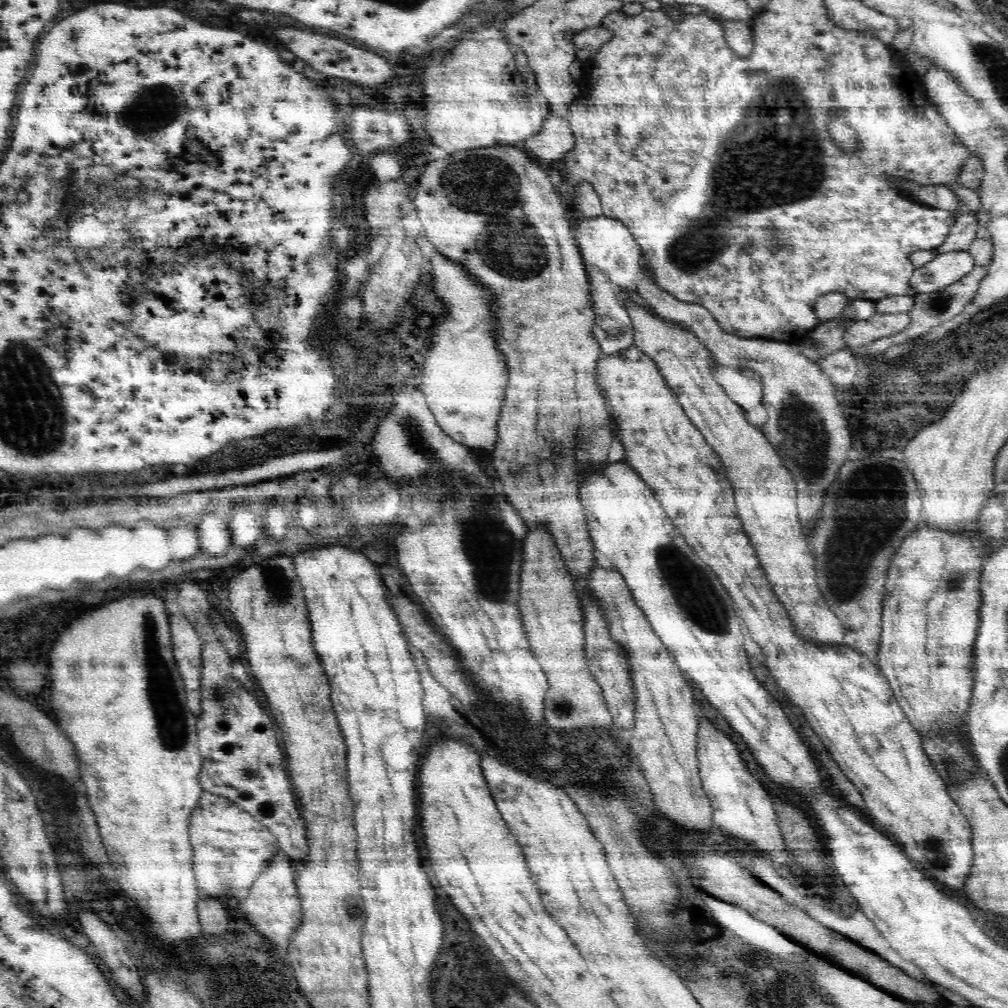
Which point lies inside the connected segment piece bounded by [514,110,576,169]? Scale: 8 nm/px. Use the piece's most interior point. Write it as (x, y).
(555, 137)

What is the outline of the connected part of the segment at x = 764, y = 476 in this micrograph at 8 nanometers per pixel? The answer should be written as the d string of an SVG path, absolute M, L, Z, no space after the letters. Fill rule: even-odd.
M621 291L620 299L628 311L634 327L634 345L642 350L645 355L654 360L658 365L658 371L666 379L668 387L677 396L688 418L694 426L704 435L706 442L716 451L725 466L727 477L730 479L734 494L736 494L736 506L738 516L742 520L742 528L750 541L750 544L758 554L760 566L766 573L774 594L786 609L794 630L803 640L817 642L818 644L845 644L845 628L836 613L831 610L825 596L820 592L817 585L815 560L809 544L807 534L799 521L796 502L796 483L790 476L790 471L783 465L779 454L774 450L770 441L764 436L763 431L754 427L740 405L732 402L726 394L725 388L716 382L712 368L718 368L720 364L714 359L714 355L699 342L698 337L680 323L674 323L664 319L662 315L653 312L650 305L642 301L638 292Z

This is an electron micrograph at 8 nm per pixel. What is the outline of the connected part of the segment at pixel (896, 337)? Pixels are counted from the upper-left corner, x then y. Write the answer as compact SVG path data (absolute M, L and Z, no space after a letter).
M976 266L966 276L960 278L960 280L957 280L952 284L949 284L944 289L940 289L932 293L917 293L916 296L914 296L914 304L908 312L911 320L910 324L904 330L901 330L896 334L877 338L877 340L865 344L865 346L870 350L876 350L876 352L883 353L886 348L890 348L895 344L903 344L905 341L914 339L914 336L920 336L920 334L928 332L930 328L934 328L934 326L938 326L939 324L942 324L942 322L952 320L954 316L962 314L962 310L971 303L979 282L986 272L987 267Z

